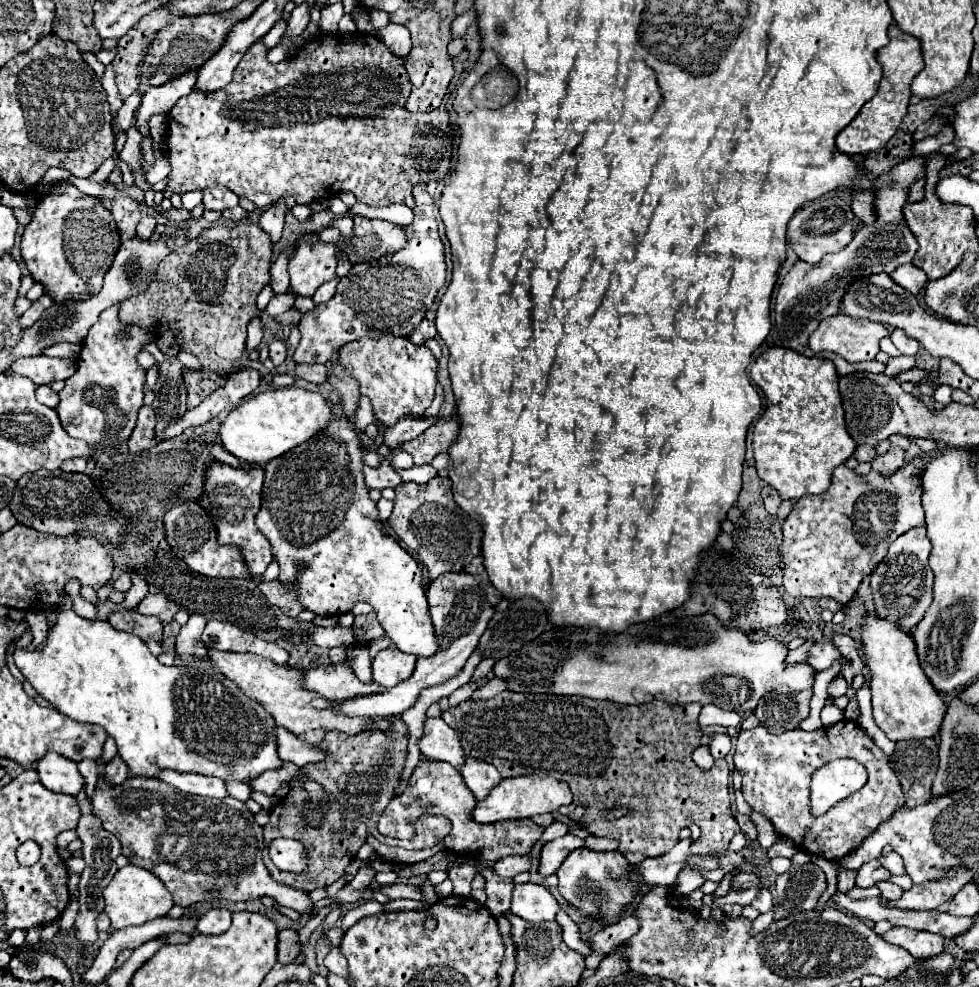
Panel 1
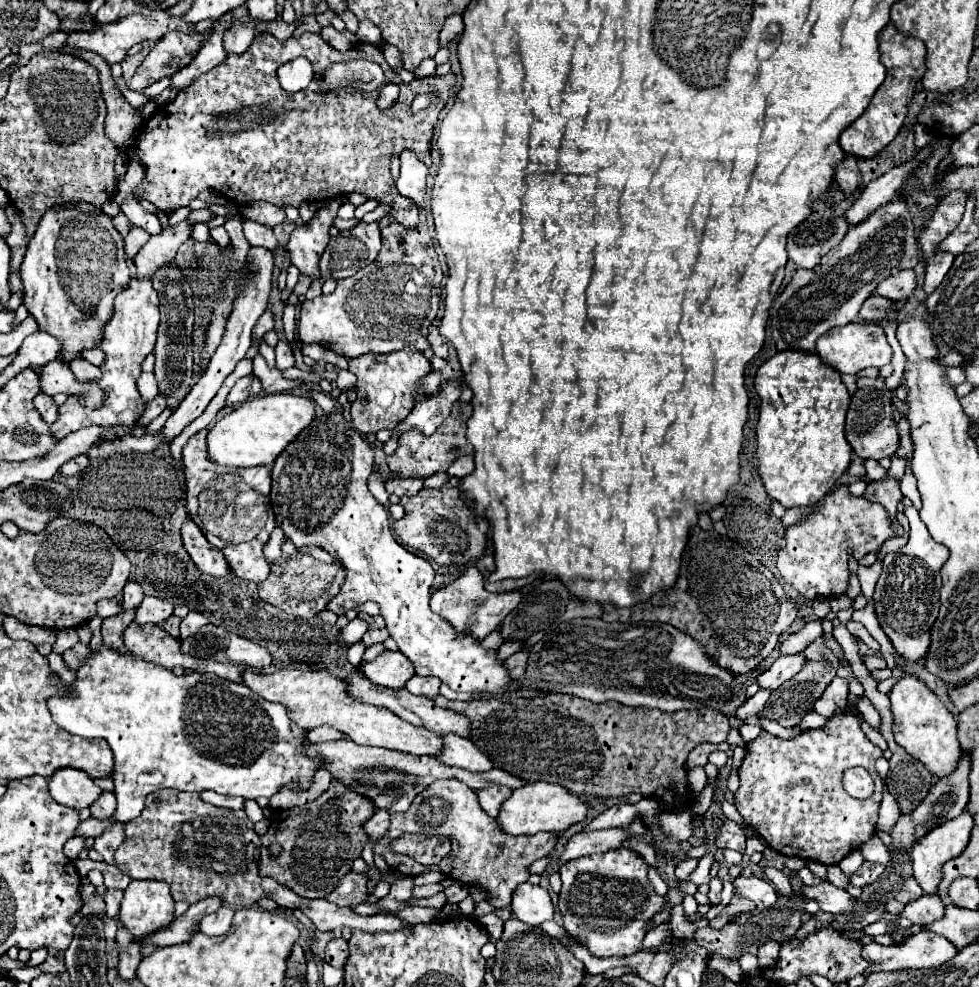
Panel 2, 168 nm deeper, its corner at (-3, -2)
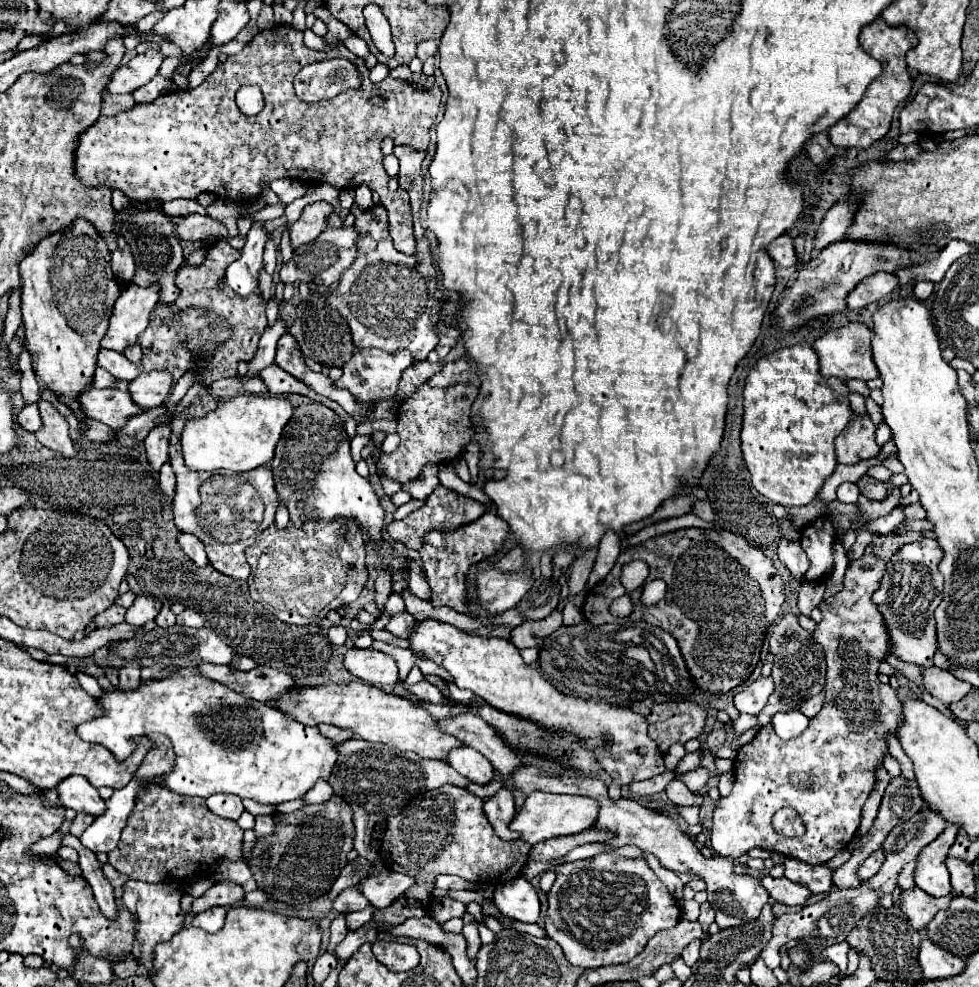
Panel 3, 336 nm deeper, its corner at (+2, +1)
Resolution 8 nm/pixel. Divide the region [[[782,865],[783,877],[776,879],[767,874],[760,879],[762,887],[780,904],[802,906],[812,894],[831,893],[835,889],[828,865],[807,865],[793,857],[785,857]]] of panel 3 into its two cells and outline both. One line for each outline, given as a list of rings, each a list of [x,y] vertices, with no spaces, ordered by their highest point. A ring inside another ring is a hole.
[[[785,857],[782,865],[783,877],[808,888],[813,895],[831,893],[835,889],[833,872],[828,865],[807,865],[793,857]]]
[[[767,874],[765,877],[760,879],[760,883],[768,894],[772,896],[772,899],[780,904],[791,906],[791,905],[803,905],[810,898],[812,893],[808,888],[794,883],[785,877],[776,879]]]

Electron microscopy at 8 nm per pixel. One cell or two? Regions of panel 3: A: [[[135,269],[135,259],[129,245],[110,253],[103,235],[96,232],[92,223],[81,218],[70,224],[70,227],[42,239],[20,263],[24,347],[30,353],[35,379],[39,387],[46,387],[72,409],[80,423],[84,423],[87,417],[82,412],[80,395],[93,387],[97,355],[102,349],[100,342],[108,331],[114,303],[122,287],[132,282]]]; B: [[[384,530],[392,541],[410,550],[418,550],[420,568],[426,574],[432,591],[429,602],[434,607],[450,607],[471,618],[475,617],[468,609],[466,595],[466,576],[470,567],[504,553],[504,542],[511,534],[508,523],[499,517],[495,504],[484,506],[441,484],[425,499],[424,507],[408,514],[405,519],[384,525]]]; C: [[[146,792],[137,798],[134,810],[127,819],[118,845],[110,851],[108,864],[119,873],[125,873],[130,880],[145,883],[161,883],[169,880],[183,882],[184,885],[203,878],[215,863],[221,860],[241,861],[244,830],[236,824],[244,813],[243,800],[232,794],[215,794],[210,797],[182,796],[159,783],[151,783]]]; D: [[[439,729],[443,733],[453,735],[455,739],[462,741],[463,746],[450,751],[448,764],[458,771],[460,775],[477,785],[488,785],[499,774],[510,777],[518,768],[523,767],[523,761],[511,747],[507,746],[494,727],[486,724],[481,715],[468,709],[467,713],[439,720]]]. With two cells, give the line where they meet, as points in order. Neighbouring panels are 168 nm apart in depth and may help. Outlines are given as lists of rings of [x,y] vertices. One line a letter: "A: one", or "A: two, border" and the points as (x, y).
A: two, border (111, 253), (110, 268), (113, 277), (122, 286)
B: two, border (487, 506), (478, 518), (456, 528), (432, 529), (428, 531), (422, 538), (419, 550)
C: two, border (206, 799), (206, 805), (216, 814), (235, 821)
D: two, border (463, 746), (469, 745), (475, 748), (491, 764), (496, 774)

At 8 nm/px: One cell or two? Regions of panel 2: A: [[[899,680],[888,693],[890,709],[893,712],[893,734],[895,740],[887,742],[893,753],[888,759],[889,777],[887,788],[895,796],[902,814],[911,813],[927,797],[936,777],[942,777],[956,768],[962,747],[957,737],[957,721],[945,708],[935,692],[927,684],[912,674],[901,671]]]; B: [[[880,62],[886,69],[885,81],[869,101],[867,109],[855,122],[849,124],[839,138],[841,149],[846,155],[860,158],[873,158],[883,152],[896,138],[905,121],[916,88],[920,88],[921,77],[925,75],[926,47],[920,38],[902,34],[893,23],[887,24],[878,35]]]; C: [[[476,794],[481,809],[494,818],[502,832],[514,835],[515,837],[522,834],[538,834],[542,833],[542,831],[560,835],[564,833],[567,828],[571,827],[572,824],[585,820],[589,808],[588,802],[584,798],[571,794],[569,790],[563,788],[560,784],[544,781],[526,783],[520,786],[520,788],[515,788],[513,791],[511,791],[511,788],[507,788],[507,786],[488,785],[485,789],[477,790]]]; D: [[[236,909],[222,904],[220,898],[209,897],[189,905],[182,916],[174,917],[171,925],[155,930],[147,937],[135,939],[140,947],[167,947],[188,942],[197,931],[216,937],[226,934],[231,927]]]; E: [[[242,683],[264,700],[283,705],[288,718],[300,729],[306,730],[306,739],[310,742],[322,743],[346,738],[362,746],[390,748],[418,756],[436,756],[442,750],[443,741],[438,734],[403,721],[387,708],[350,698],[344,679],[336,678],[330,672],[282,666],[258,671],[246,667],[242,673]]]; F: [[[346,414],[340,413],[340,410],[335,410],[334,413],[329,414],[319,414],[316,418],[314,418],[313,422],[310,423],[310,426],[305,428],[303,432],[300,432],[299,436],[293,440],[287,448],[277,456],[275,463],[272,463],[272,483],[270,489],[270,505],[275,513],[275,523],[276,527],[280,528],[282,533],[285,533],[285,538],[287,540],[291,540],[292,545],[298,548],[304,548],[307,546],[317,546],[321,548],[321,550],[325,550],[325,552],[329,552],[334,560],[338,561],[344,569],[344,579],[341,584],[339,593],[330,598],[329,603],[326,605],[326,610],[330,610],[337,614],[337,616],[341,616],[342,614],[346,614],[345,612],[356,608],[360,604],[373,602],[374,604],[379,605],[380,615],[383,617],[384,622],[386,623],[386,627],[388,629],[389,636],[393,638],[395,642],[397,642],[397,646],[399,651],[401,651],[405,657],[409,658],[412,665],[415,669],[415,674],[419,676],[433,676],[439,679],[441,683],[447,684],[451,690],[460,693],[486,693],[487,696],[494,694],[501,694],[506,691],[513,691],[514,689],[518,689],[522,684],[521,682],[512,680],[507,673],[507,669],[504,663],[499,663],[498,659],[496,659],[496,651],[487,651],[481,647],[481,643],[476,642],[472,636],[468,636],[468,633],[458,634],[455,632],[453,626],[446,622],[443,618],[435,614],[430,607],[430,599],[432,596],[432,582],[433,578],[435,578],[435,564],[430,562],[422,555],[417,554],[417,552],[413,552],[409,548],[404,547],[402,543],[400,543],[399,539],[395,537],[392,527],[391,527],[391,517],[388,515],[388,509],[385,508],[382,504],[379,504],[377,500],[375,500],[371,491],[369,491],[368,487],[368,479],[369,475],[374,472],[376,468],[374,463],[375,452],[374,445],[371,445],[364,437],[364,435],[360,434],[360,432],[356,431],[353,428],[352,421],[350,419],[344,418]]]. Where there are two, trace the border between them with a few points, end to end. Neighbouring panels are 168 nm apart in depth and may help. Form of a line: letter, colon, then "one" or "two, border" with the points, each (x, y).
A: two, border (895, 740), (896, 743), (919, 760), (934, 778)
B: one
C: two, border (512, 791), (499, 806), (498, 813), (494, 819)
D: two, border (222, 904), (200, 920), (199, 930)
E: two, border (306, 731), (326, 724), (338, 729), (346, 737)
F: one

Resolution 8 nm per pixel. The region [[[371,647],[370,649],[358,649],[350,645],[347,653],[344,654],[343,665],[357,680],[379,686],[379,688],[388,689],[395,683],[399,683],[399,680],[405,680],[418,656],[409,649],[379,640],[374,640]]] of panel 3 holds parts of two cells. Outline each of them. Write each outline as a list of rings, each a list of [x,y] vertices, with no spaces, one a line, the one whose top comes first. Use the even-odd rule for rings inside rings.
[[[374,640],[371,647],[381,653],[390,655],[392,659],[396,661],[396,666],[398,666],[399,669],[399,680],[406,679],[410,668],[416,663],[416,658],[418,656],[409,649],[403,649],[402,647],[390,645],[390,643],[379,640]]]
[[[350,645],[343,665],[357,680],[388,689],[399,683],[399,669],[390,655],[373,648],[358,649]]]

